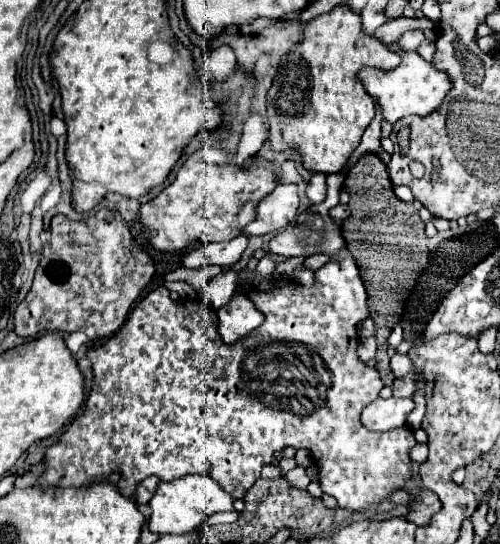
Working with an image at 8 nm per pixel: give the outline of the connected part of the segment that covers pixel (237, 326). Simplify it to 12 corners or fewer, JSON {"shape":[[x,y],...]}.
{"shape":[[246,295],[218,311],[218,333],[234,343],[264,319]]}

